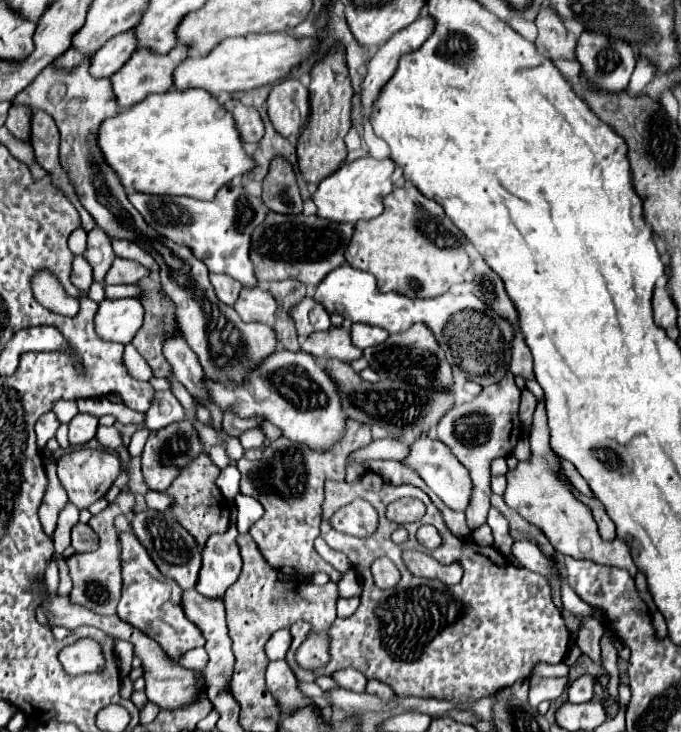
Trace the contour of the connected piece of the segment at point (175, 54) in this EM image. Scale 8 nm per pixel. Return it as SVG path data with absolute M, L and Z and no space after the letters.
M180 44L174 50L170 50L170 54L166 54L166 56L160 56L160 54L154 54L154 52L148 52L148 50L136 50L132 54L132 58L110 78L112 92L116 96L118 108L120 110L130 108L132 104L144 100L148 94L168 92L172 88L172 72L186 58L186 52L188 50L184 46L180 46Z

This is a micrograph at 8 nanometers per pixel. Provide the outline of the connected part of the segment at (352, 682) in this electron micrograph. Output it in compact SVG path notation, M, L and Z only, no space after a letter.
M346 668L346 670L336 672L336 674L332 674L332 678L336 678L336 682L342 688L354 690L354 692L364 692L366 690L366 682L368 682L358 670L352 670L352 668Z

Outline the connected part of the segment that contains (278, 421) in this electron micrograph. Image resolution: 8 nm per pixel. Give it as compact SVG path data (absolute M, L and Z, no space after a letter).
M278 350L264 360L248 378L242 388L230 388L206 380L212 400L226 412L234 410L240 416L264 416L278 426L282 434L316 452L328 452L338 444L346 432L346 412L340 402L338 382L322 368L314 356L306 352Z

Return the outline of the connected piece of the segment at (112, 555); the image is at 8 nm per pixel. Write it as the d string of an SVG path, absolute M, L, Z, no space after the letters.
M122 490L116 500L112 504L108 504L106 510L102 510L100 514L92 516L90 526L92 530L100 536L100 548L96 552L86 552L86 554L74 554L72 558L68 558L68 566L72 572L72 594L70 594L70 602L88 608L94 614L100 616L114 616L116 614L116 606L120 600L120 592L122 592L122 576L120 576L120 542L118 542L118 532L114 528L114 520L116 516L132 516L136 508L136 498L132 492Z

